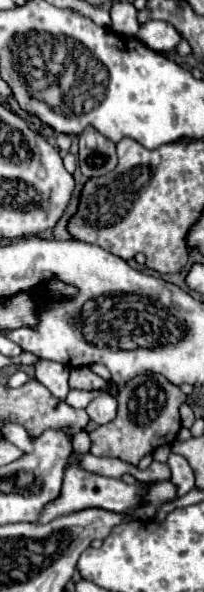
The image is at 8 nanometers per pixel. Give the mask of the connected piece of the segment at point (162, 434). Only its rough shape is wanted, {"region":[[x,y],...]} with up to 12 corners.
{"region":[[136,375],[116,417],[90,433],[92,455],[138,465],[174,443],[186,395]]}

